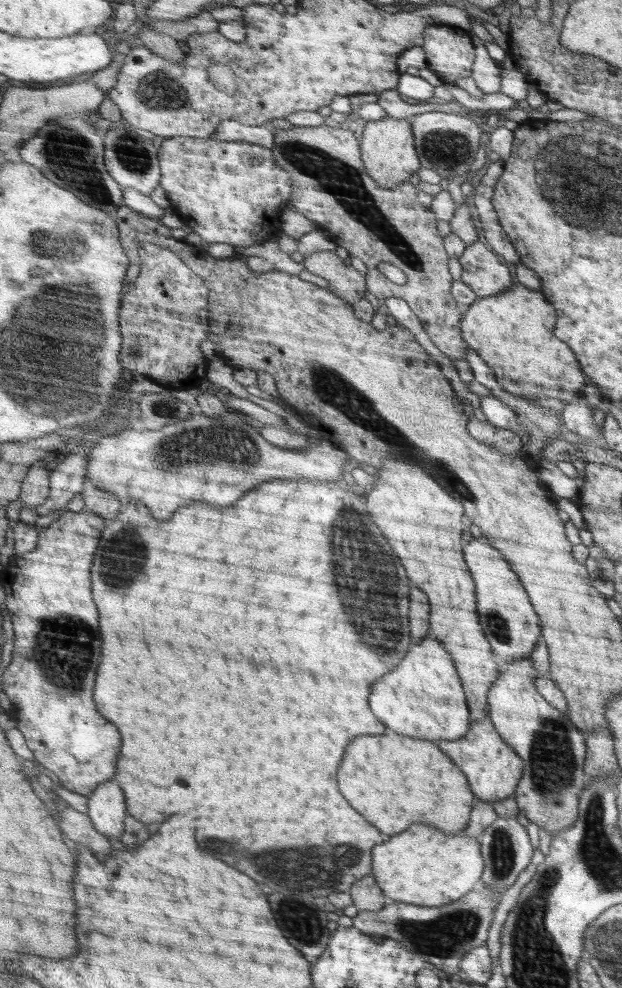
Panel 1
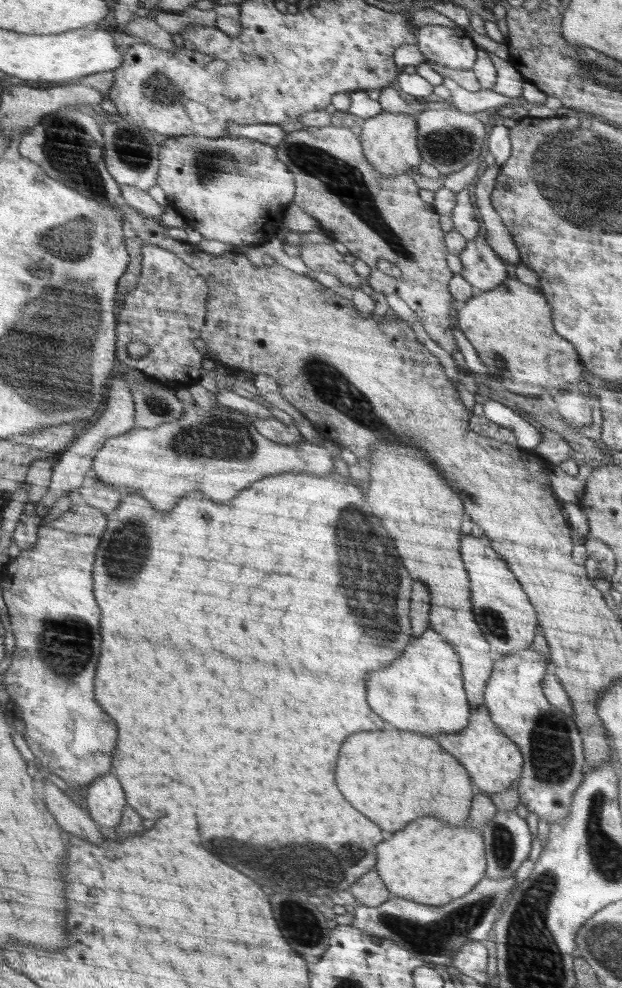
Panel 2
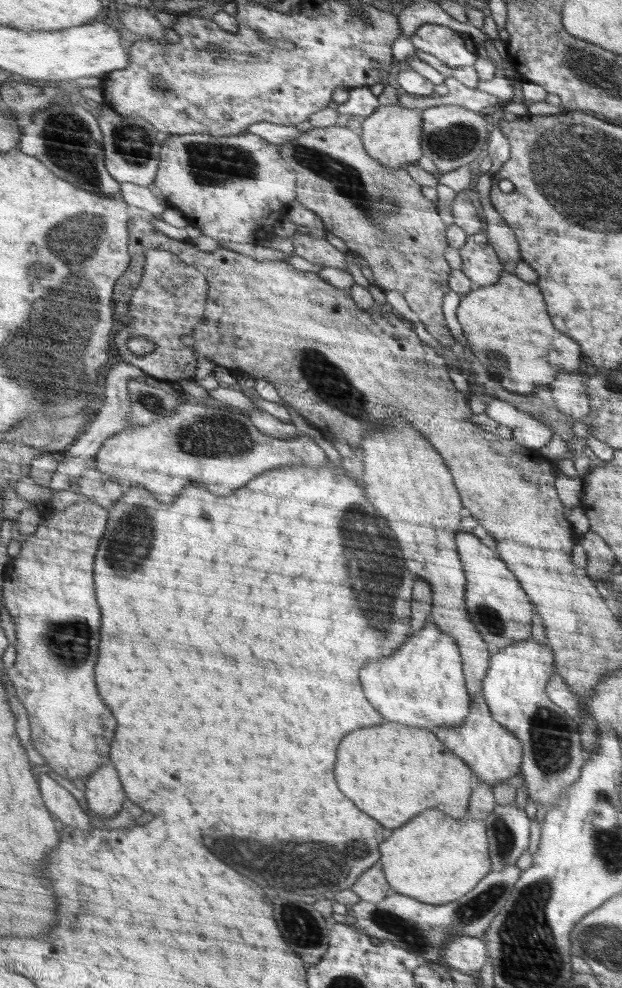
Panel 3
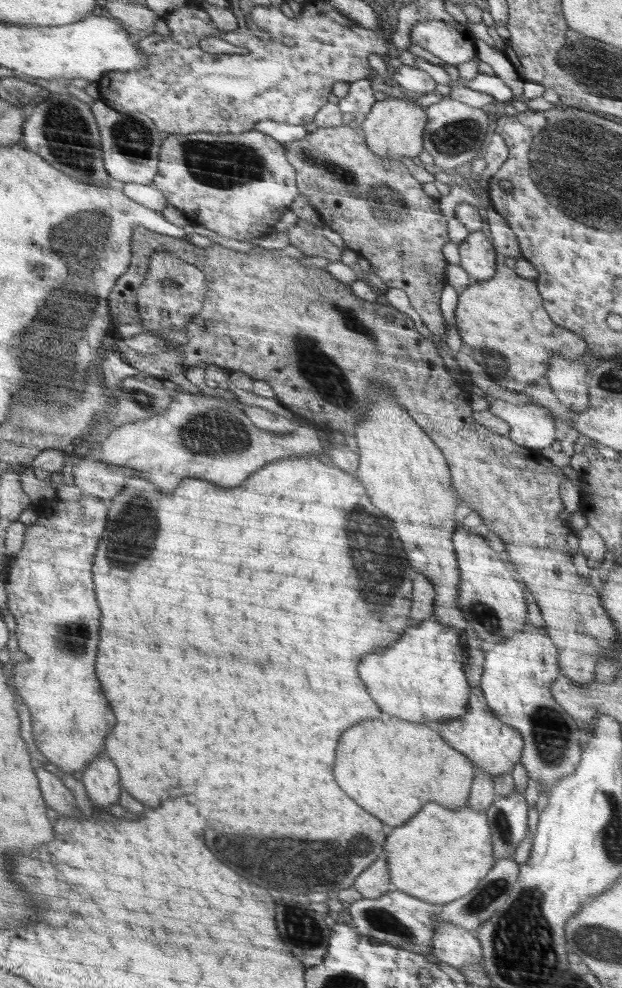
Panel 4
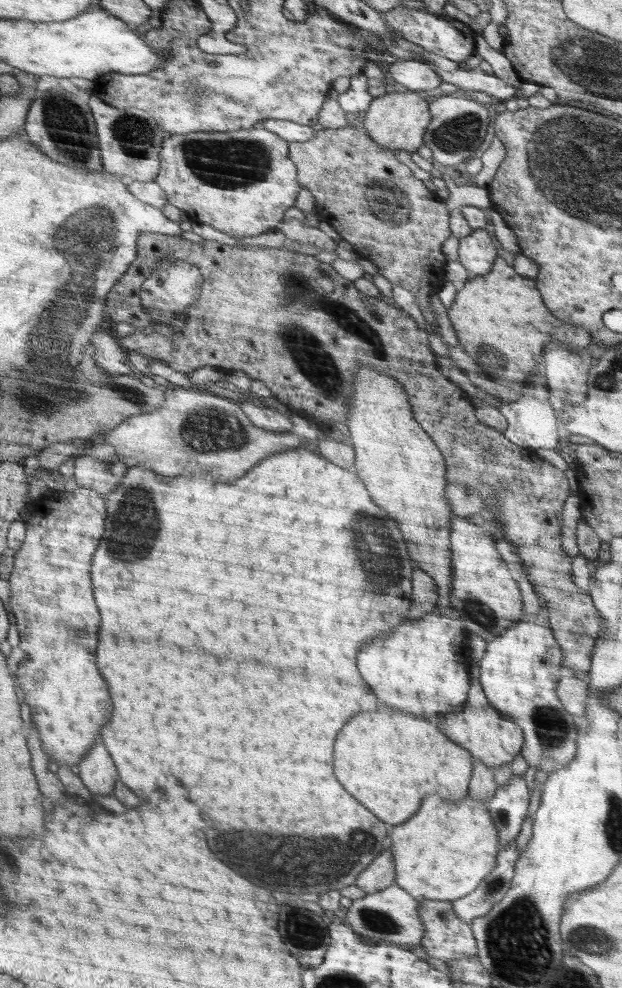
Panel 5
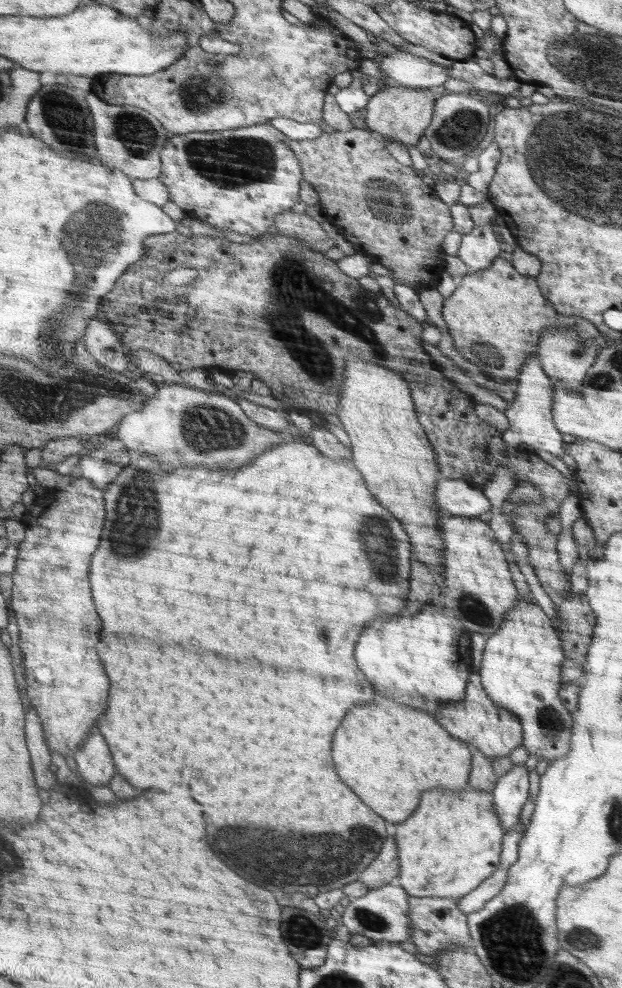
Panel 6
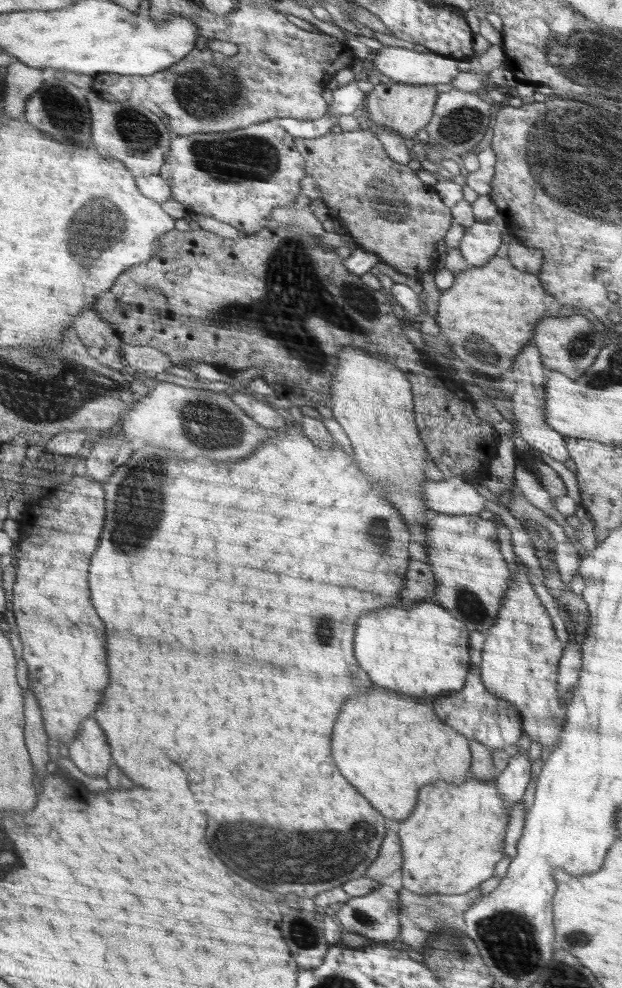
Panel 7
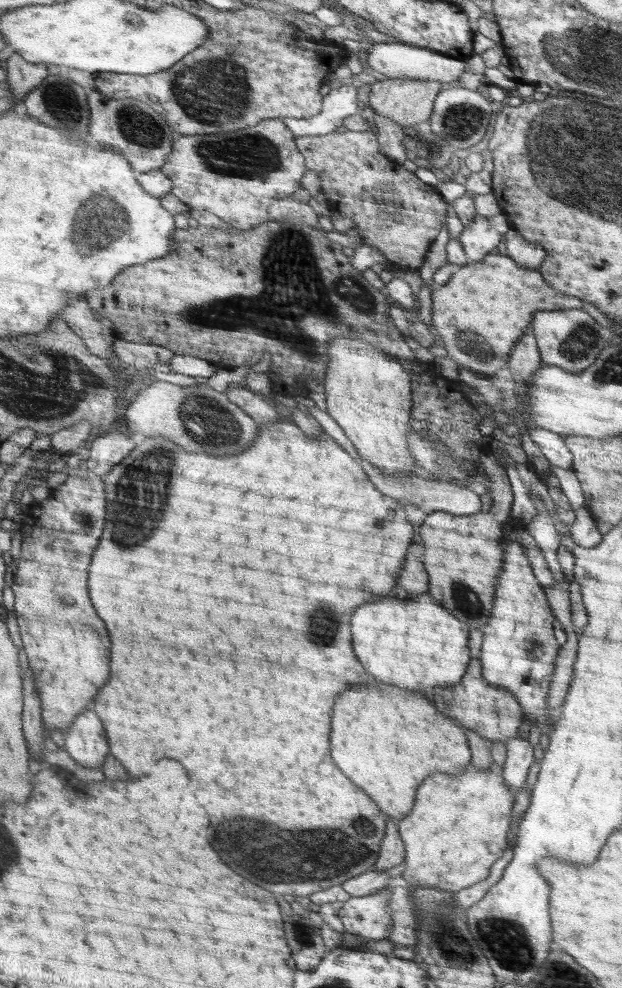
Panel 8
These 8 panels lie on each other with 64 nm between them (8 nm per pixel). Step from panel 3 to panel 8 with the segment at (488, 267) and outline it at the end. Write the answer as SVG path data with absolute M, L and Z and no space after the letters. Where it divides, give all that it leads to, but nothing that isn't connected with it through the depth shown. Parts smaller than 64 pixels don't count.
M477 214L470 224L465 225L459 241L469 261L482 262L488 252L492 252L500 244L502 234L509 229L506 219L504 214Z

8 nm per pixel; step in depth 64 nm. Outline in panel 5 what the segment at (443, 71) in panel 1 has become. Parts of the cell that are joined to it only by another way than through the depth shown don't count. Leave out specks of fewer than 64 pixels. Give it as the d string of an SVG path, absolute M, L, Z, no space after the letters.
M399 5L387 12L381 12L384 21L395 32L400 31L402 38L422 46L426 51L433 52L448 58L452 62L461 63L474 54L474 32L468 30L469 25L463 21L452 18L444 18L424 10L405 8Z

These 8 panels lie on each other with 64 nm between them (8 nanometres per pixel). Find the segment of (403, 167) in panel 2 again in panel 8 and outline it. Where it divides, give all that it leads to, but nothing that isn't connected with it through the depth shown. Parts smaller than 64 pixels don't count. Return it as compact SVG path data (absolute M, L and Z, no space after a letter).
M390 78L373 82L368 98L373 112L391 118L402 128L414 128L420 122L426 122L434 113L435 99L438 98L441 82L438 80L412 80L411 78Z

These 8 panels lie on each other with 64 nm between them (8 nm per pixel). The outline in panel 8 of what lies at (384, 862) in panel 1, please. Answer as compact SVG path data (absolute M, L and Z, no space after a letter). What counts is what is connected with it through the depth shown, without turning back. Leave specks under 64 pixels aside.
M469 764L459 774L436 772L424 779L415 796L415 807L398 825L405 847L403 862L407 866L400 874L400 883L408 888L427 886L455 893L487 879L492 865L504 854L504 848L508 844L506 838L510 816L512 810L515 810L515 796L504 779L501 768L496 766L483 770Z

